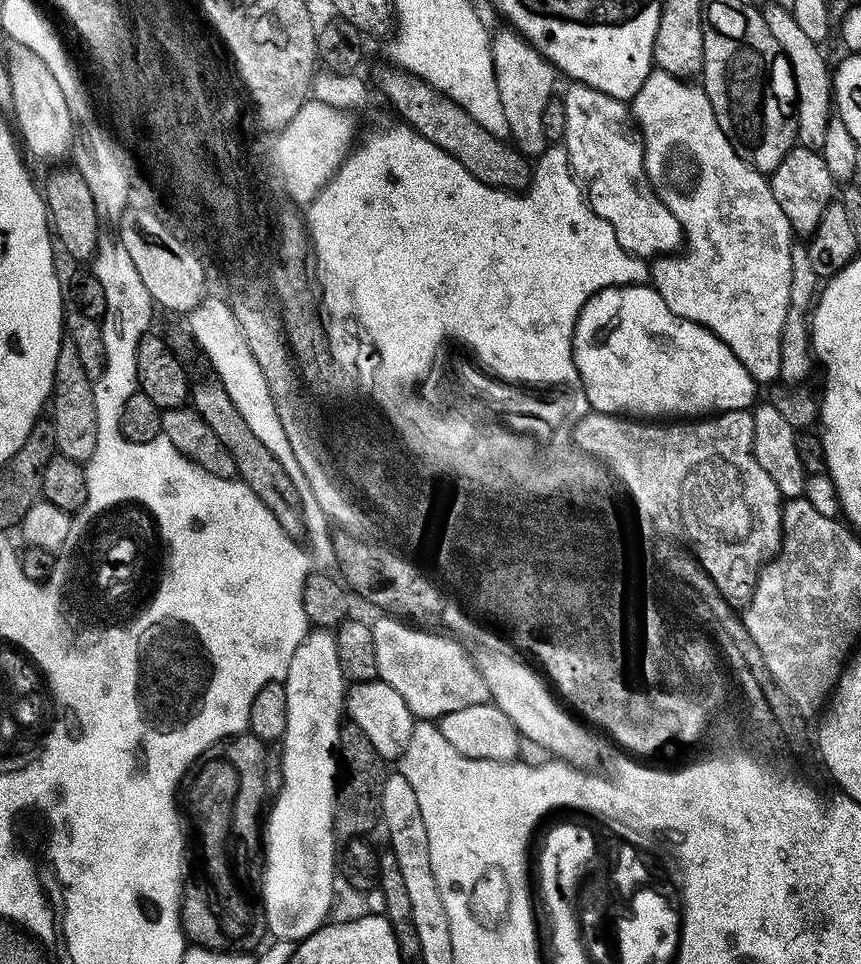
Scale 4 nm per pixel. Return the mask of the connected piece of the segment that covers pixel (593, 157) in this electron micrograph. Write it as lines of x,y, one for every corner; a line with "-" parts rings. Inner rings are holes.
572,82
567,86
569,88
562,92
566,118
562,146
568,152
572,174
580,181
592,212
601,216
612,227
618,242
622,242
622,246
631,256
659,258
675,253
685,243
684,231
678,218
670,214
670,210
662,203
660,195
650,182
644,165
644,139
640,137
640,129
632,119
629,105
585,84

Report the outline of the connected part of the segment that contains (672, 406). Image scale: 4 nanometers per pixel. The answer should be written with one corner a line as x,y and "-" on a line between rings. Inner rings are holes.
628,284
624,288
603,288
601,292
596,292
591,296
586,302
586,306
582,306
576,319
572,335
572,357
588,399
588,407
593,412
605,412
611,416
625,418
643,418
648,422
660,422
665,418
704,418
709,414
721,412
742,412
751,409
758,400
756,380
746,370
746,366
742,362
738,362
738,358
734,358
734,350
730,350
730,346
726,346
726,342
719,340
708,328
690,322
686,318
678,318
678,314
674,314
674,310
670,310
670,306
666,306
666,302
662,302
656,289
648,284

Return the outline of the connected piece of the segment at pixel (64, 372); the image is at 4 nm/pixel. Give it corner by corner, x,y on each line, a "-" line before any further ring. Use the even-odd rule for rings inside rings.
67,339
60,344
58,362
54,366
54,382
50,397
50,419
54,426
57,453
74,462
84,464
98,446
98,417
95,414
93,381
78,359
74,342

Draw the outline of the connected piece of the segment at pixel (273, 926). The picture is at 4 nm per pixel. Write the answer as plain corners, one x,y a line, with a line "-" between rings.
328,630
309,631
298,650
294,650
294,658
290,658
282,683
286,690
286,730
282,737
284,753
280,756
284,785
276,801
273,804
271,801
262,828
262,903
268,932
277,940
299,942
317,932
329,919
332,887
336,880
338,884
338,840
332,826
332,808
336,805
338,787
338,749
340,726
346,712
346,681
335,635

